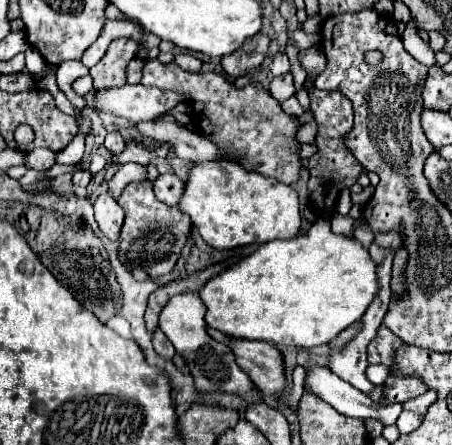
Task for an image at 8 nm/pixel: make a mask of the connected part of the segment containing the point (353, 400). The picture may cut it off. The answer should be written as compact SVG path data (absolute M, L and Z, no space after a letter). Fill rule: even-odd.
M318 364L306 368L304 388L310 394L334 406L340 414L350 418L360 418L360 420L374 418L384 426L388 426L388 424L394 424L402 412L400 404L380 406L378 402L372 402L368 394L356 390L348 382L342 382L342 378L338 378L330 368L324 368Z

